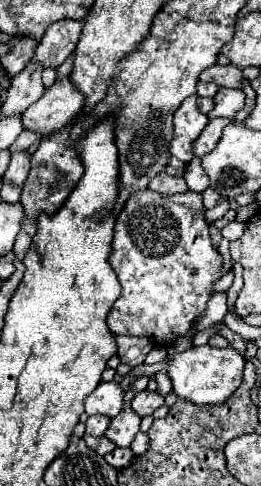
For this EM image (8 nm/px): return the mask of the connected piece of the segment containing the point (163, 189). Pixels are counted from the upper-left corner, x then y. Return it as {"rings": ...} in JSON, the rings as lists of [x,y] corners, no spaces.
{"rings":[[[159,173],[155,179],[151,179],[149,183],[151,191],[157,191],[161,195],[175,195],[175,193],[185,193],[189,191],[187,183],[183,177],[169,177],[167,173]]]}

